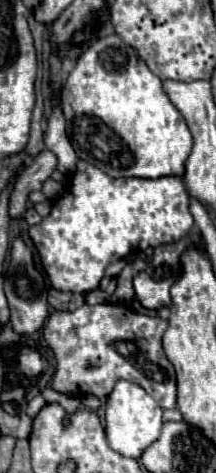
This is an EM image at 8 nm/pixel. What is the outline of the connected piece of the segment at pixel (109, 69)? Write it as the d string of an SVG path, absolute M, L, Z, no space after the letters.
M116 33L96 37L82 51L60 93L66 133L80 159L110 177L156 179L184 173L192 133L162 91L162 81Z

